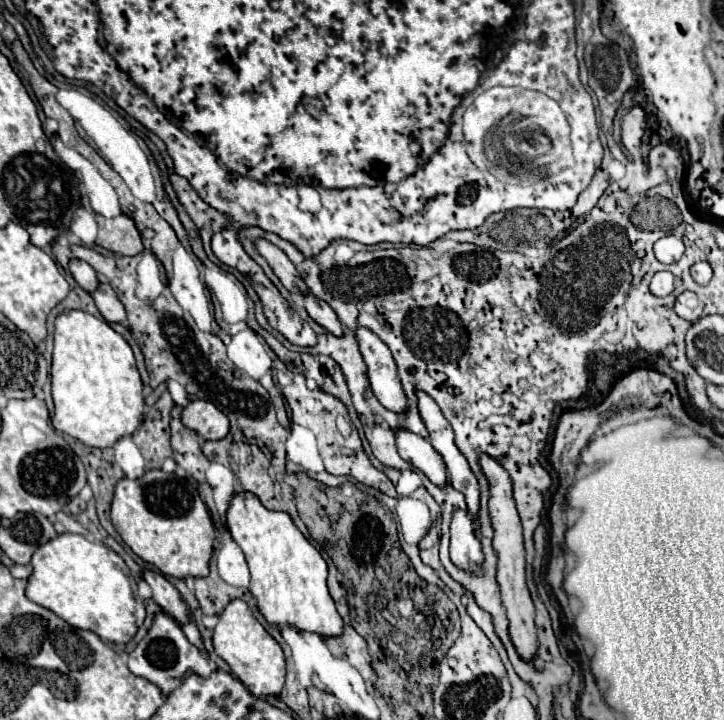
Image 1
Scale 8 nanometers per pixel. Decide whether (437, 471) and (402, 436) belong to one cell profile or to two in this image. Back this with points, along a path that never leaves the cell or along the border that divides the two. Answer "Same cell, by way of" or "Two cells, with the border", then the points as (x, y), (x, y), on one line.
Same cell, by way of (419, 455)

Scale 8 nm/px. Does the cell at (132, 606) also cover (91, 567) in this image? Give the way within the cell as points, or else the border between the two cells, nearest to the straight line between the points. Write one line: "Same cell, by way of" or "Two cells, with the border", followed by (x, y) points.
Same cell, by way of (108, 592)

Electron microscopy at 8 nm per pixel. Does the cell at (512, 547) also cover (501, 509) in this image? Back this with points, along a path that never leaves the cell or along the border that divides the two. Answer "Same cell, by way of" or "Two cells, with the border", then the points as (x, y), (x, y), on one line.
Same cell, by way of (511, 528)

